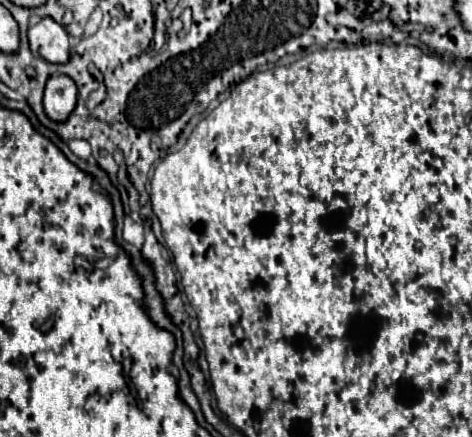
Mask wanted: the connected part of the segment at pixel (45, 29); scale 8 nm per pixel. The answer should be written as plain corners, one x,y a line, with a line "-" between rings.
41,18
33,24
27,38
33,54
39,54
53,64
65,64
69,60
69,34
53,18

